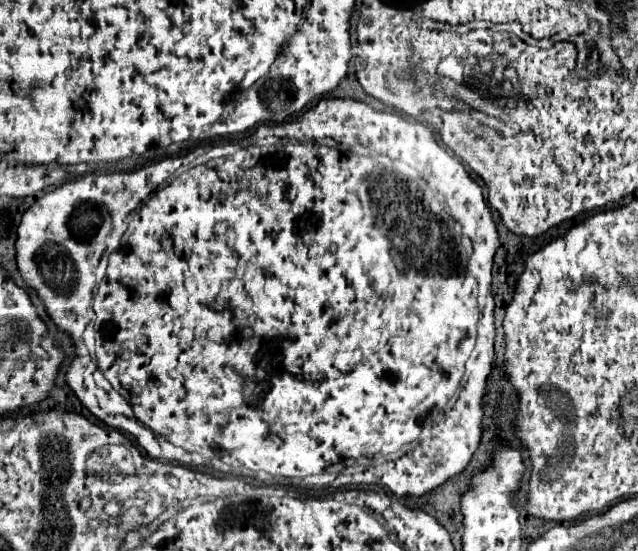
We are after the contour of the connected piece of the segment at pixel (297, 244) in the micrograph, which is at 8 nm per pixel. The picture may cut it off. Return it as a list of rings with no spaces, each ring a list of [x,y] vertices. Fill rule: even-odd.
[[[331,91],[331,92],[330,92],[330,93],[328,93],[328,95],[324,95],[324,96],[322,96],[322,97],[321,97],[321,98],[320,98],[320,99],[319,99],[319,101],[318,101],[318,103],[317,103],[317,104],[316,104],[316,105],[315,105],[315,106],[313,106],[313,107],[312,107],[312,108],[310,108],[310,109],[309,109],[309,110],[308,110],[308,111],[307,111],[307,112],[306,112],[306,113],[303,113],[303,114],[302,114],[302,116],[301,116],[301,115],[300,115],[300,116],[299,116],[299,117],[297,117],[297,118],[296,118],[296,119],[294,119],[294,120],[293,120],[293,121],[291,121],[291,122],[289,122],[289,123],[283,123],[283,124],[274,124],[274,125],[272,125],[272,126],[270,126],[270,127],[262,127],[262,129],[258,129],[258,131],[256,131],[256,133],[254,133],[254,135],[250,135],[250,137],[246,137],[246,139],[240,139],[240,141],[236,141],[236,143],[224,143],[224,147],[222,147],[222,145],[220,145],[220,143],[210,143],[210,145],[204,145],[204,147],[198,147],[198,149],[194,149],[194,151],[192,151],[192,153],[190,153],[190,155],[186,155],[186,157],[184,157],[184,159],[183,159],[183,157],[180,157],[180,156],[173,156],[173,157],[166,157],[166,158],[165,158],[165,159],[164,159],[164,160],[162,160],[162,161],[159,161],[159,162],[156,162],[156,165],[152,165],[152,167],[157,167],[157,169],[158,169],[158,172],[159,172],[159,173],[158,173],[158,175],[156,175],[156,171],[154,171],[154,169],[152,169],[152,167],[146,167],[146,169],[140,169],[140,171],[132,171],[132,173],[104,173],[104,175],[96,175],[96,173],[90,173],[90,175],[84,175],[84,177],[78,177],[78,179],[74,179],[74,181],[68,181],[68,183],[64,183],[64,185],[60,185],[60,187],[58,187],[58,189],[54,189],[54,191],[50,191],[50,193],[46,193],[46,195],[44,195],[44,197],[40,197],[40,199],[38,199],[38,201],[36,201],[36,203],[34,203],[34,205],[32,205],[32,207],[30,207],[30,209],[28,209],[28,211],[26,211],[26,213],[24,213],[24,215],[22,215],[22,223],[20,223],[20,227],[18,227],[18,241],[16,241],[16,261],[18,261],[18,269],[20,269],[20,273],[22,273],[22,277],[24,277],[24,281],[26,281],[26,283],[28,283],[28,285],[30,285],[30,287],[32,287],[32,289],[36,289],[36,293],[38,293],[38,297],[40,297],[40,299],[42,299],[42,303],[44,303],[44,307],[46,307],[46,311],[48,311],[48,315],[50,315],[50,319],[52,319],[52,321],[54,321],[54,323],[56,323],[56,325],[58,325],[58,327],[60,327],[60,329],[62,329],[62,331],[66,331],[66,333],[70,333],[70,335],[72,335],[72,339],[74,339],[74,345],[76,345],[76,349],[78,349],[78,357],[76,357],[76,359],[74,359],[74,361],[72,361],[72,363],[70,363],[70,367],[68,367],[68,373],[66,373],[66,383],[68,383],[68,385],[70,385],[70,389],[72,389],[72,391],[74,391],[74,395],[76,395],[76,397],[78,397],[78,399],[80,399],[80,401],[82,401],[82,405],[84,405],[84,407],[88,407],[88,409],[90,409],[90,411],[92,411],[92,415],[96,415],[96,417],[98,417],[98,419],[102,419],[102,421],[104,421],[104,423],[106,423],[106,425],[108,425],[108,427],[114,427],[114,429],[118,429],[118,431],[122,431],[122,433],[130,433],[130,435],[132,435],[132,437],[134,437],[134,439],[136,439],[136,443],[138,443],[138,445],[140,445],[140,447],[142,447],[142,449],[144,449],[144,451],[146,451],[146,453],[148,453],[148,455],[150,455],[150,457],[152,457],[152,459],[159,459],[159,460],[165,460],[165,461],[178,461],[178,463],[182,463],[182,465],[204,465],[204,459],[220,459],[220,461],[222,461],[222,463],[226,463],[226,465],[230,465],[230,467],[234,467],[234,469],[238,469],[238,467],[240,467],[240,469],[248,469],[248,467],[252,467],[252,471],[266,471],[266,473],[272,473],[272,475],[284,475],[284,477],[306,477],[306,475],[318,475],[318,473],[324,473],[324,471],[334,471],[334,473],[338,473],[338,471],[342,471],[342,473],[346,473],[346,475],[350,475],[350,477],[352,477],[352,479],[350,479],[350,483],[354,483],[354,485],[358,485],[358,483],[366,483],[366,485],[382,485],[382,487],[388,487],[388,489],[390,489],[390,491],[392,491],[392,493],[396,493],[396,495],[424,495],[424,493],[428,493],[428,491],[432,491],[432,489],[436,489],[436,487],[438,487],[438,485],[442,485],[442,483],[444,483],[444,481],[446,481],[446,479],[448,479],[448,477],[452,477],[452,475],[456,475],[456,473],[460,473],[460,471],[464,471],[464,469],[466,469],[466,465],[468,465],[468,461],[470,461],[470,459],[472,459],[472,455],[474,455],[474,451],[476,451],[476,447],[478,447],[478,443],[480,443],[480,431],[482,431],[482,429],[480,429],[480,421],[482,421],[482,395],[484,395],[484,385],[486,385],[486,377],[488,377],[488,375],[490,375],[490,369],[492,369],[492,357],[494,357],[494,308],[495,308],[495,301],[494,301],[494,298],[493,298],[493,295],[492,295],[492,293],[491,293],[491,291],[492,291],[492,289],[491,289],[491,288],[490,288],[490,287],[491,287],[491,284],[492,284],[492,265],[493,265],[493,263],[494,263],[494,256],[495,256],[495,253],[496,253],[496,249],[498,249],[498,235],[496,235],[496,228],[497,228],[497,229],[498,229],[498,221],[500,221],[500,222],[501,222],[501,223],[502,223],[502,221],[501,221],[501,219],[500,219],[500,220],[497,220],[497,219],[496,219],[496,220],[495,220],[495,219],[494,219],[494,221],[492,221],[492,217],[493,217],[493,209],[492,209],[492,208],[491,208],[491,207],[490,207],[490,209],[488,209],[488,207],[486,207],[486,203],[484,203],[484,199],[485,199],[485,201],[486,201],[486,202],[487,202],[487,204],[488,204],[488,193],[490,193],[490,191],[488,191],[488,187],[487,187],[487,195],[483,195],[483,197],[482,197],[482,194],[483,194],[483,187],[484,187],[484,186],[485,186],[485,185],[486,185],[486,183],[484,183],[484,179],[482,179],[482,177],[480,177],[480,175],[478,175],[478,173],[474,173],[474,171],[472,171],[472,169],[470,169],[470,167],[468,167],[468,165],[466,165],[466,163],[464,163],[464,162],[463,162],[463,161],[462,161],[462,159],[460,159],[460,158],[459,158],[459,157],[458,157],[458,156],[457,156],[457,155],[456,155],[456,154],[455,154],[455,153],[454,153],[454,152],[453,152],[453,151],[452,151],[452,150],[451,150],[451,149],[450,149],[450,148],[448,148],[448,147],[446,147],[446,145],[444,145],[444,144],[443,144],[443,143],[442,143],[442,140],[441,140],[441,139],[440,139],[440,135],[438,135],[438,133],[434,133],[434,132],[433,132],[433,131],[432,131],[432,129],[433,129],[433,127],[428,127],[428,125],[426,125],[426,123],[420,123],[420,121],[418,121],[418,119],[414,119],[414,117],[408,117],[408,116],[407,116],[407,115],[404,115],[404,113],[402,113],[402,111],[396,111],[396,109],[392,109],[392,107],[388,107],[388,106],[387,106],[387,105],[384,105],[384,107],[386,107],[386,111],[378,111],[378,109],[374,109],[374,107],[372,107],[372,105],[364,105],[364,103],[360,103],[360,101],[354,101],[354,99],[350,99],[350,97],[332,97],[332,91]],[[214,151],[238,151],[238,153],[230,153],[230,155],[218,155],[218,157],[214,157],[214,155],[212,155],[212,153],[214,153]],[[160,173],[162,173],[162,174],[166,174],[166,175],[167,175],[167,174],[168,174],[168,177],[170,177],[170,176],[171,176],[171,175],[172,175],[172,177],[170,177],[170,181],[168,181],[168,183],[158,183],[158,177],[160,177],[160,181],[162,181],[162,175],[160,175]],[[138,207],[140,207],[140,211],[138,211],[138,213],[136,213],[136,215],[134,215],[134,217],[132,217],[132,221],[130,221],[130,225],[128,225],[128,215],[130,215],[130,213],[132,213],[132,211],[136,211],[136,209],[138,209]],[[459,231],[460,231],[460,232],[462,232],[462,239],[468,239],[468,240],[465,240],[465,241],[463,241],[463,242],[464,242],[464,244],[465,244],[465,246],[466,246],[466,247],[467,247],[467,248],[466,248],[466,247],[465,247],[465,249],[470,249],[470,250],[471,250],[471,251],[470,251],[470,253],[468,253],[468,254],[467,254],[467,256],[466,256],[466,251],[464,251],[464,249],[462,249],[462,243],[460,243],[460,233],[458,233],[458,232],[459,232]],[[106,251],[114,251],[114,253],[112,253],[112,255],[110,255],[110,257],[108,257],[108,269],[106,269],[106,275],[104,275],[104,279],[102,279],[102,283],[100,283],[100,289],[98,289],[98,267],[100,267],[100,261],[102,261],[102,257],[104,257],[104,253],[106,253]],[[96,367],[98,367],[98,368],[97,368],[97,369],[99,369],[99,370],[100,370],[100,371],[101,371],[101,372],[102,372],[102,373],[104,373],[104,377],[106,377],[106,379],[108,379],[108,381],[110,381],[110,383],[112,383],[112,387],[114,387],[114,389],[116,389],[116,391],[115,391],[115,390],[114,390],[114,389],[111,389],[111,399],[109,399],[109,394],[108,394],[108,392],[107,392],[107,391],[105,391],[105,390],[104,390],[104,389],[102,389],[102,388],[100,388],[100,387],[98,387],[98,385],[96,385],[96,381],[94,381],[94,371],[96,371]],[[460,377],[462,377],[462,380],[461,380],[461,382],[460,382],[460,386],[459,386],[459,388],[458,388],[458,389],[460,389],[460,390],[459,390],[459,392],[458,392],[458,401],[456,401],[456,403],[454,403],[454,407],[452,407],[452,409],[450,409],[450,411],[448,411],[448,413],[446,413],[446,415],[444,415],[444,419],[442,419],[442,421],[438,421],[438,423],[434,423],[434,425],[432,425],[432,435],[430,435],[430,437],[428,437],[428,439],[422,439],[422,441],[420,441],[420,443],[418,443],[418,447],[414,447],[414,449],[412,449],[412,451],[406,451],[406,453],[404,453],[404,457],[388,457],[388,455],[394,455],[394,453],[398,453],[398,451],[400,451],[400,447],[404,447],[404,445],[408,445],[408,443],[410,443],[410,441],[414,441],[414,439],[416,439],[416,437],[420,437],[420,431],[422,431],[422,425],[424,425],[424,421],[426,421],[426,417],[428,417],[428,415],[430,415],[430,413],[432,413],[432,411],[438,411],[438,409],[442,409],[442,407],[444,407],[444,405],[446,405],[446,403],[448,403],[448,399],[450,399],[450,397],[452,397],[452,393],[454,393],[454,391],[456,391],[456,387],[458,387],[458,381],[460,381]]]

